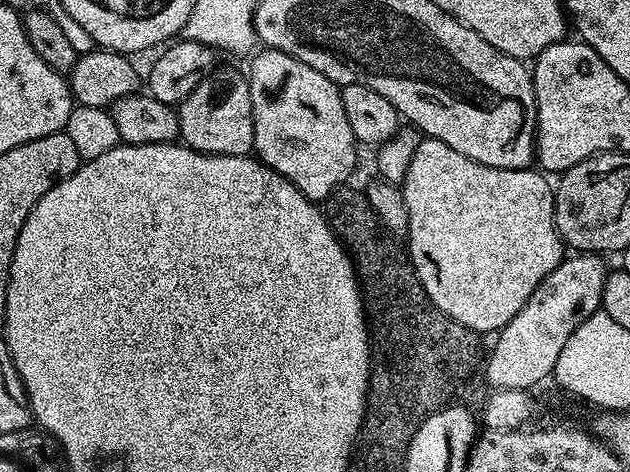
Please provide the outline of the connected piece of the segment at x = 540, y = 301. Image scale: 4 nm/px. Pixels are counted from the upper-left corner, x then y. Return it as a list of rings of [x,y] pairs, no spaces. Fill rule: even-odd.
[[[578,252],[563,257],[562,263],[538,285],[536,292],[528,296],[524,308],[520,308],[514,317],[516,324],[512,325],[516,328],[508,328],[508,336],[512,332],[514,344],[506,346],[504,338],[502,344],[489,347],[488,354],[496,354],[498,358],[485,359],[484,378],[487,383],[498,378],[494,390],[518,390],[518,384],[534,388],[538,386],[537,382],[553,375],[556,360],[560,360],[560,351],[568,342],[568,336],[588,316],[599,313],[608,266],[598,258],[601,257],[594,252]]]

